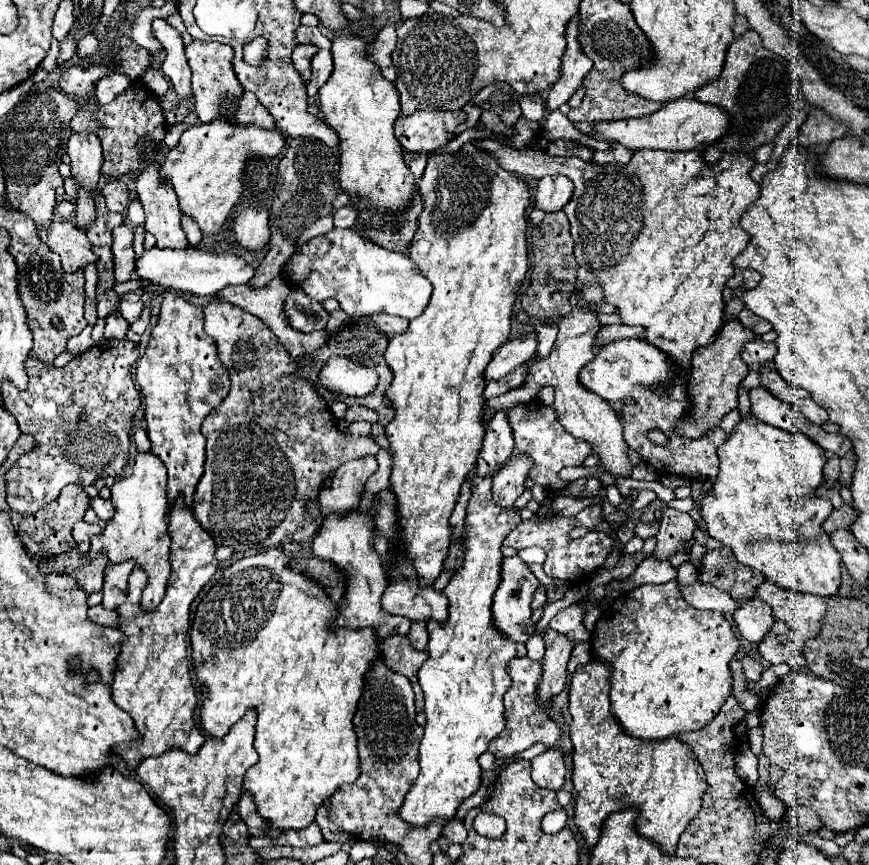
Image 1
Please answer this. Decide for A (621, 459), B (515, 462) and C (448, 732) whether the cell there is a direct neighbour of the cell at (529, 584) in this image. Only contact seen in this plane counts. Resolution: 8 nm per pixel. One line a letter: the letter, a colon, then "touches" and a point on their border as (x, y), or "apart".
A: apart
B: apart
C: touches (492, 611)

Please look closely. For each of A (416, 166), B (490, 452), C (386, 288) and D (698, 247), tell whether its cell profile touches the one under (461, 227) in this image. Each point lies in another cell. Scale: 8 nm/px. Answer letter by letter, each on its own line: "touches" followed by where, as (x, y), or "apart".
A: touches (424, 168)
B: touches (480, 447)
C: touches (427, 279)
D: touches (497, 160)

